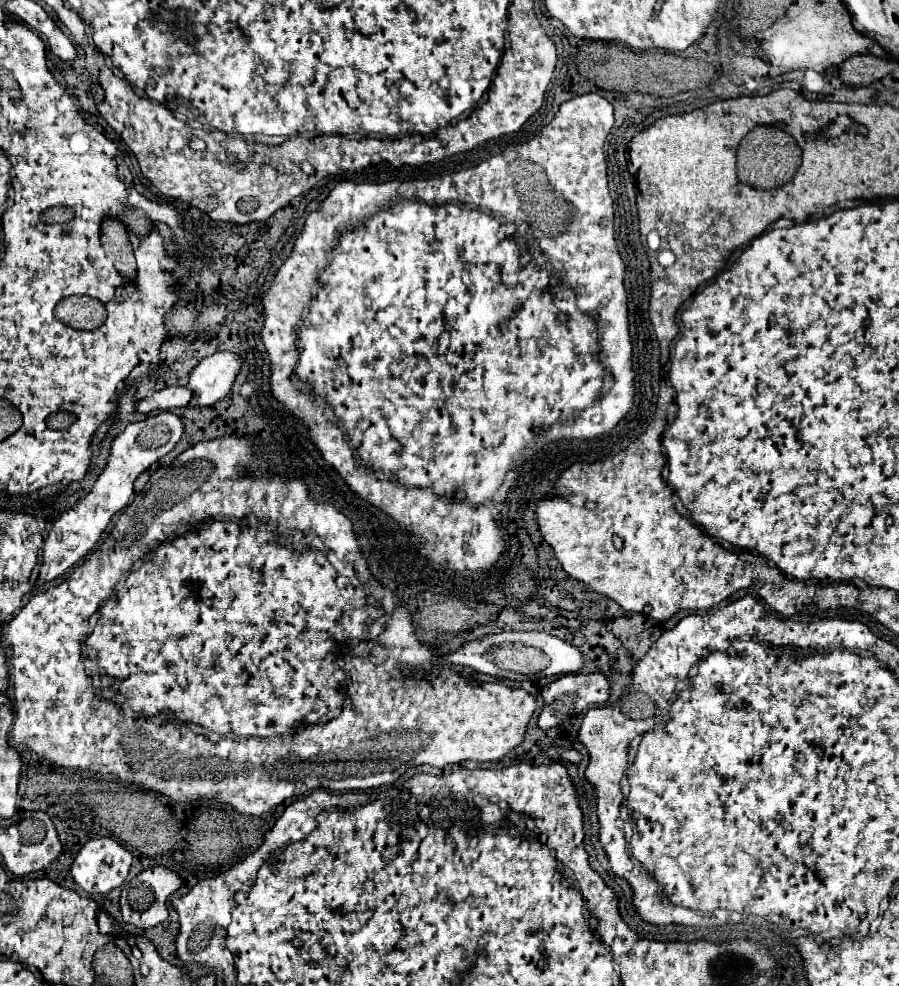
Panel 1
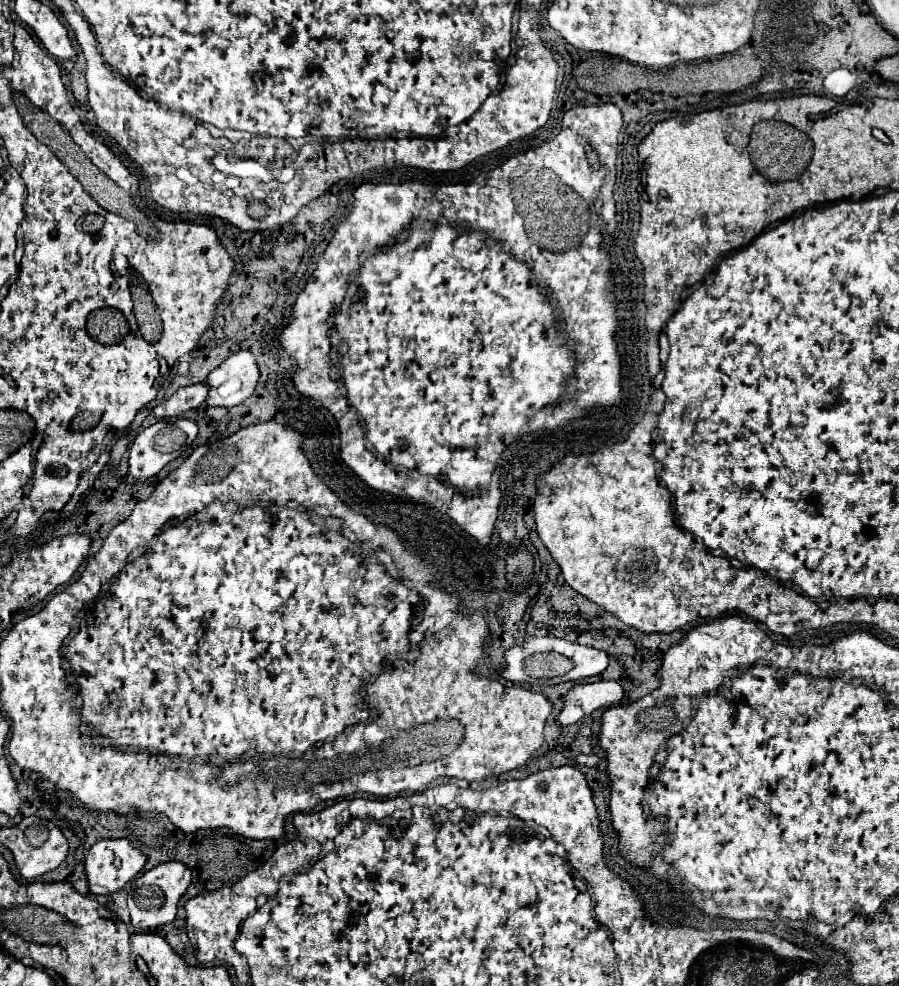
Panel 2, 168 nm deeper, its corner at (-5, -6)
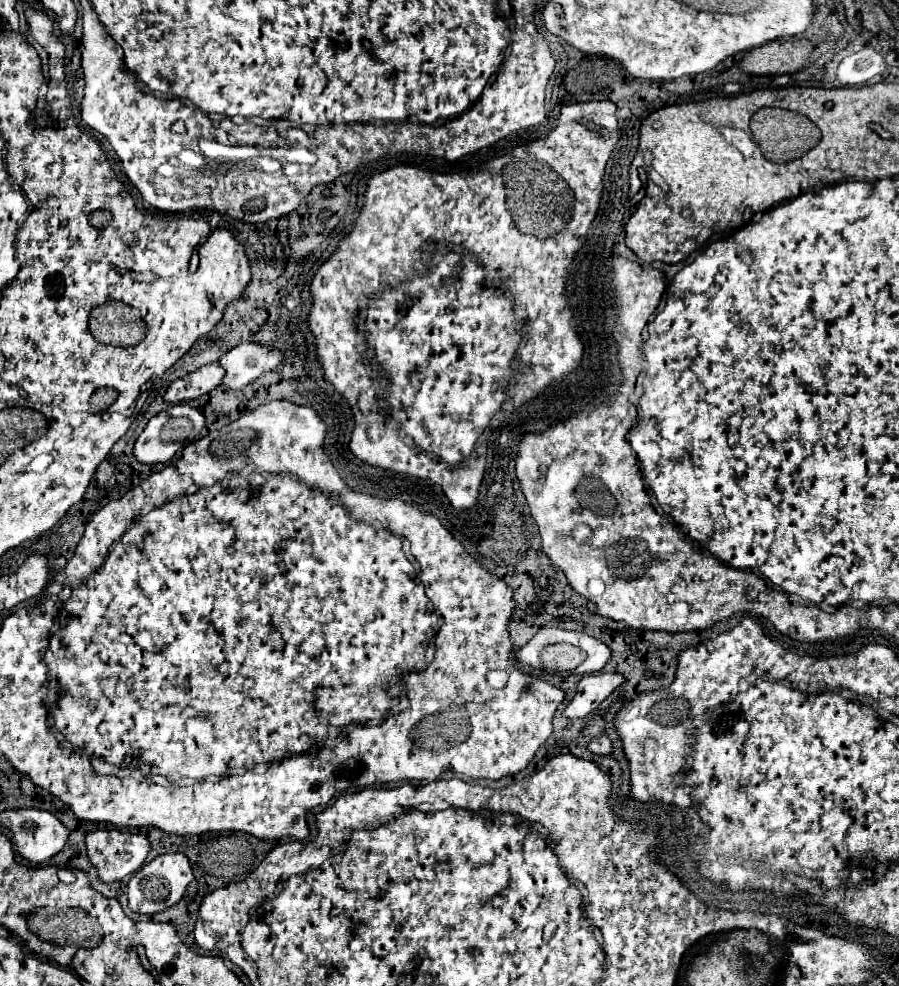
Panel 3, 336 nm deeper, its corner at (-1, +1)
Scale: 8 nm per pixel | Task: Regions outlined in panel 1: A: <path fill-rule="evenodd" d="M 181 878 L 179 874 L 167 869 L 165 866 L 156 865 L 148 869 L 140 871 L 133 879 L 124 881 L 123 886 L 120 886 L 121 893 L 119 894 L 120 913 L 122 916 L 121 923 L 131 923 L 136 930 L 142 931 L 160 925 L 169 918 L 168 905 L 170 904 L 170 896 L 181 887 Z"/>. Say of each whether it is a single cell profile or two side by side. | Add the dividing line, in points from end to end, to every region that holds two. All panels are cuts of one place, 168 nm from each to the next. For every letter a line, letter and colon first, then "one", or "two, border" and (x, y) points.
A: one

